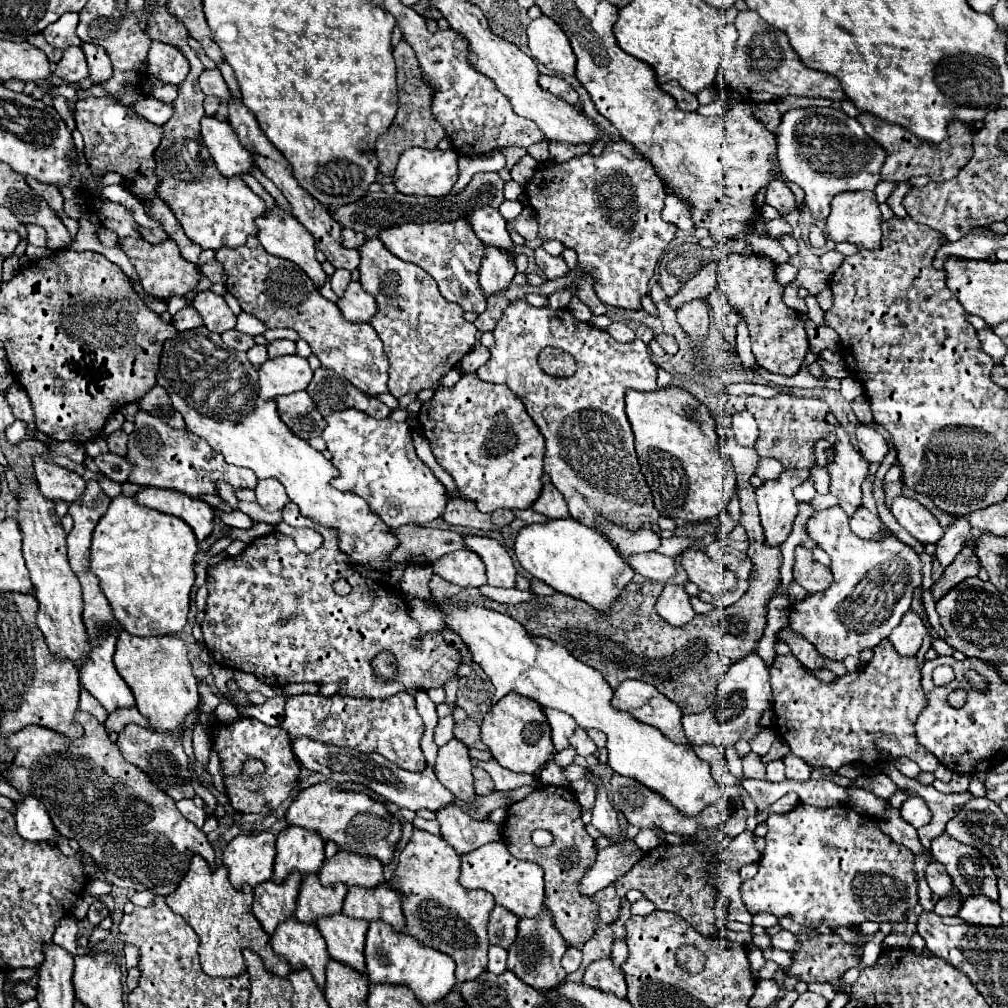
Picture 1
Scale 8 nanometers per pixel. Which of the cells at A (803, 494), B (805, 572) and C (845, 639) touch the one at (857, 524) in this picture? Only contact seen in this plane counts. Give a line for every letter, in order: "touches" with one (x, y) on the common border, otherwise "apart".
A: apart
B: apart
C: touches (861, 537)

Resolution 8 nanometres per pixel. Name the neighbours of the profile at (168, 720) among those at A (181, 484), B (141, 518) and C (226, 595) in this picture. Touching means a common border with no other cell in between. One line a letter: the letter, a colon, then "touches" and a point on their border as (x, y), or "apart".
A: apart
B: touches (146, 635)
C: apart

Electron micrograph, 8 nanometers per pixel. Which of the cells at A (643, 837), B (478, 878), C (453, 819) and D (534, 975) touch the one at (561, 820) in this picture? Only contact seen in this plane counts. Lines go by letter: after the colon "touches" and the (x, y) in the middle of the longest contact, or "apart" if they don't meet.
A: apart
B: touches (529, 861)
C: touches (501, 832)
D: touches (554, 925)

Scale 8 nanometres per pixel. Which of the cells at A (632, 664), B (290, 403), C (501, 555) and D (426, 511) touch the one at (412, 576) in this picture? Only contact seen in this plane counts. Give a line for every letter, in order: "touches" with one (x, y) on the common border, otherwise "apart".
A: touches (429, 584)
B: apart
C: apart
D: apart

